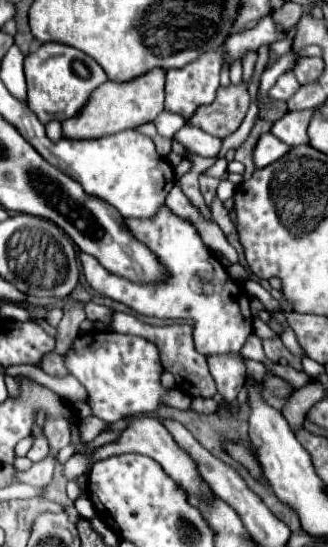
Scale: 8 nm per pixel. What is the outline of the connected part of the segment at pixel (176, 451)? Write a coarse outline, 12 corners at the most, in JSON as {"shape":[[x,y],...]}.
{"shape":[[138,418],[90,458],[72,456],[64,480],[88,462],[126,452],[160,462],[188,494],[210,502],[198,464],[158,420]]}

